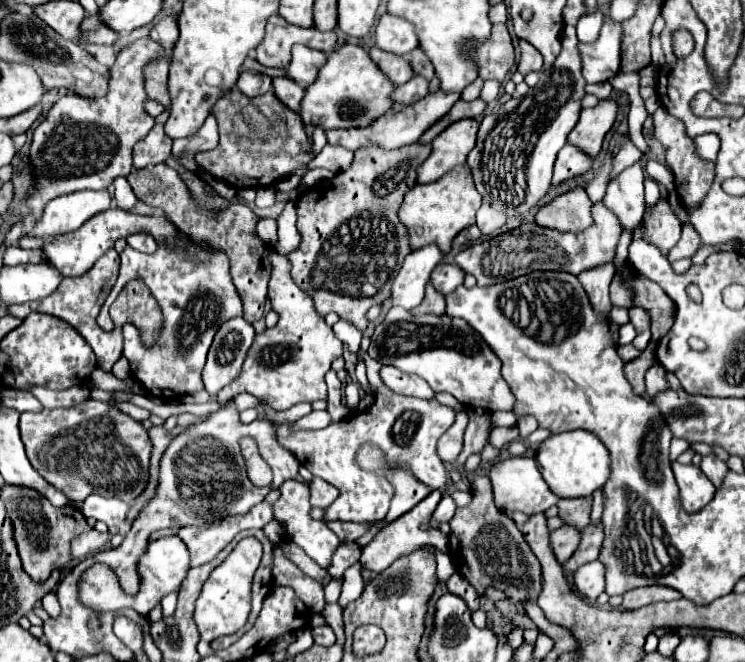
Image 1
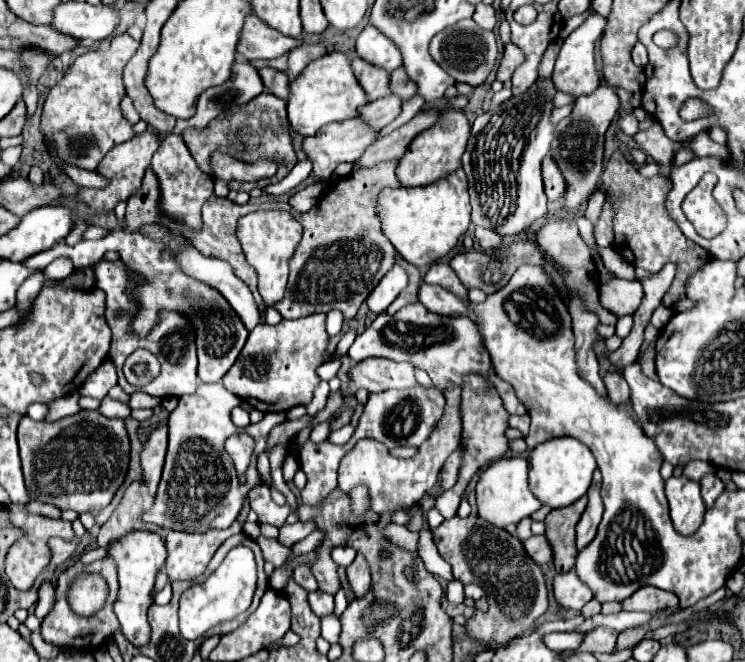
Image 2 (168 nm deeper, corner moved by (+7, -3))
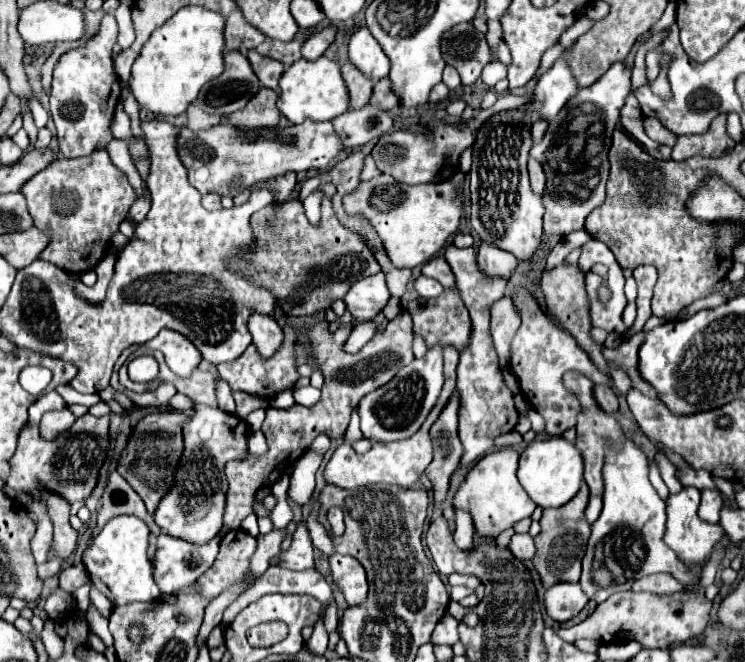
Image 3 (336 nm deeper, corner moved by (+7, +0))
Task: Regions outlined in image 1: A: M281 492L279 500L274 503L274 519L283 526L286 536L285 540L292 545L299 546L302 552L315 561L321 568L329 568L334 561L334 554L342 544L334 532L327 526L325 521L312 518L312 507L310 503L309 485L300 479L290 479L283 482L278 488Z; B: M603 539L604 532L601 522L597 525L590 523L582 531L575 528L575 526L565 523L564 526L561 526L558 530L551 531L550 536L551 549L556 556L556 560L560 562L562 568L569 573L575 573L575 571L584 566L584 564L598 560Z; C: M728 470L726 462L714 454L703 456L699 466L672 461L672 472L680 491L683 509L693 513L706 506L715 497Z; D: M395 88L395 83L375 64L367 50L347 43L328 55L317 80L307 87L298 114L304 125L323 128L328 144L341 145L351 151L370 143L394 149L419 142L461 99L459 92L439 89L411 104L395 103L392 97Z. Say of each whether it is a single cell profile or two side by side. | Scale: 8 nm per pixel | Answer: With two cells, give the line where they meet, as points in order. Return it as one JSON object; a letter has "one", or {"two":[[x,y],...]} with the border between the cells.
{"A":"one","B":{"two":[[582,531],[577,548],[562,565]]},"C":{"two":[[699,466],[702,473],[717,487]]},"D":{"two":[[396,103],[366,128],[331,128],[326,131]]}}

